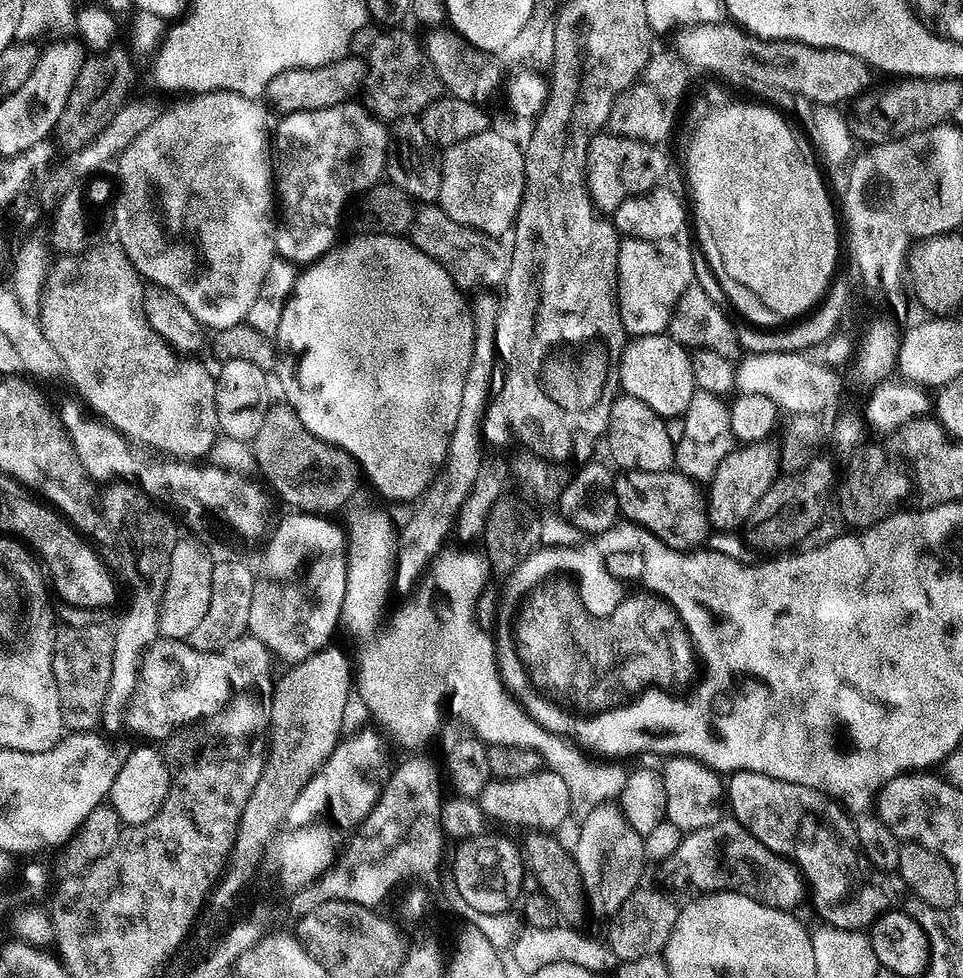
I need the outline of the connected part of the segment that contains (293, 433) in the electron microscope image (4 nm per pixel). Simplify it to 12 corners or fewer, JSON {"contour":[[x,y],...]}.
{"contour":[[269,403],[250,441],[267,487],[300,514],[333,514],[360,465]]}

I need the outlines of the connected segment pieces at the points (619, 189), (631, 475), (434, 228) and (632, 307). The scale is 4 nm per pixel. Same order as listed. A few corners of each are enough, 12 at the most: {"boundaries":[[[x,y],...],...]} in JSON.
{"boundaries":[[[605,130],[588,151],[588,188],[611,214],[657,187],[661,149]],[[679,470],[615,477],[620,516],[666,546],[696,550],[708,504]],[[419,209],[410,239],[462,290],[496,290],[512,257],[503,239]],[[621,239],[616,303],[629,337],[667,333],[694,283],[679,239]]]}

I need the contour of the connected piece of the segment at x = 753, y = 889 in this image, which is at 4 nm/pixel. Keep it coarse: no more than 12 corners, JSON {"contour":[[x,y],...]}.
{"contour":[[739,821],[683,833],[666,861],[693,893],[795,909],[806,884]]}

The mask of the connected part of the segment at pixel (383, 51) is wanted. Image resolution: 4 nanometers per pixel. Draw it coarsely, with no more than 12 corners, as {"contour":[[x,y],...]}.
{"contour":[[365,30],[363,103],[412,118],[442,85],[404,30]]}

